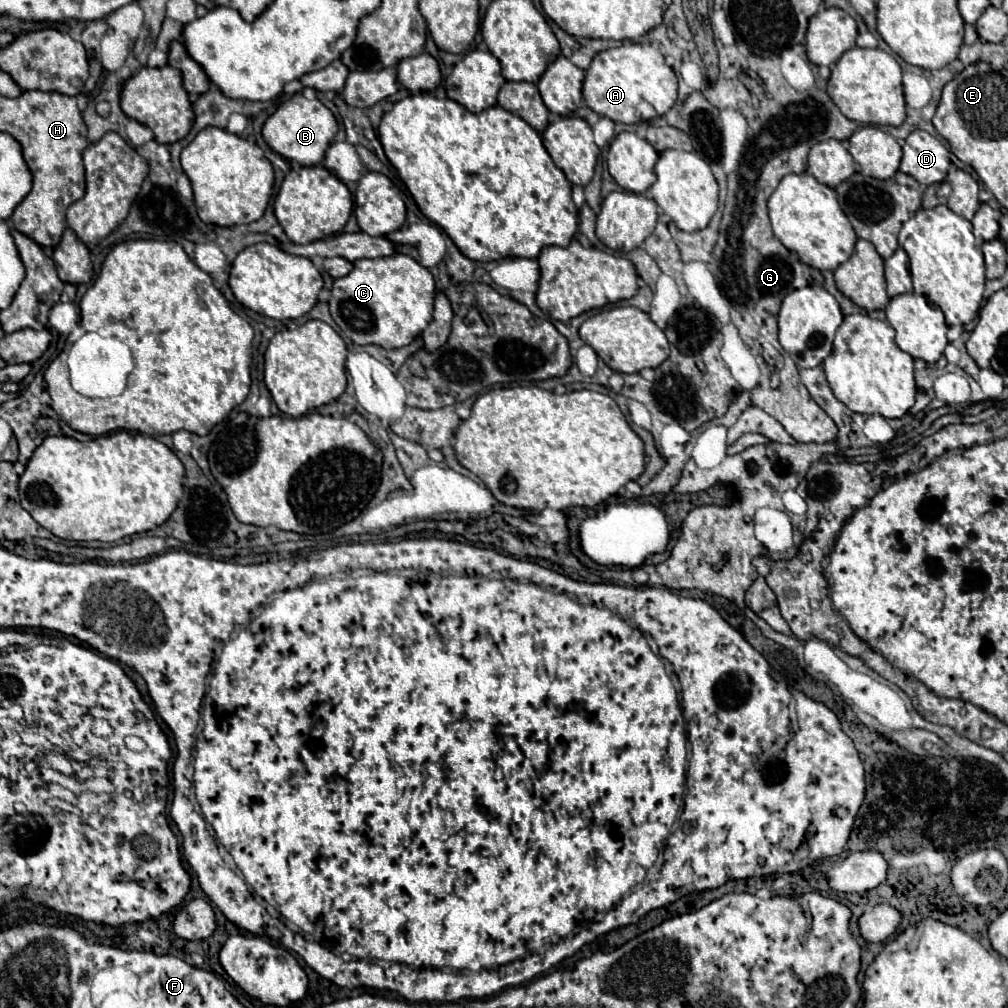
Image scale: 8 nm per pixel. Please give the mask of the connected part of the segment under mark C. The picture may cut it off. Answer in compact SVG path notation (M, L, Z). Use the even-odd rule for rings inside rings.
M393 254L355 260L353 270L333 282L329 310L335 324L355 344L377 344L391 350L407 346L425 330L433 316L433 298L435 280L431 272L411 256Z

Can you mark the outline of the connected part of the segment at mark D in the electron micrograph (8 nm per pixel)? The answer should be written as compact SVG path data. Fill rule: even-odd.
M913 130L903 146L903 158L899 170L913 176L923 186L941 182L949 170L949 150L935 136Z

